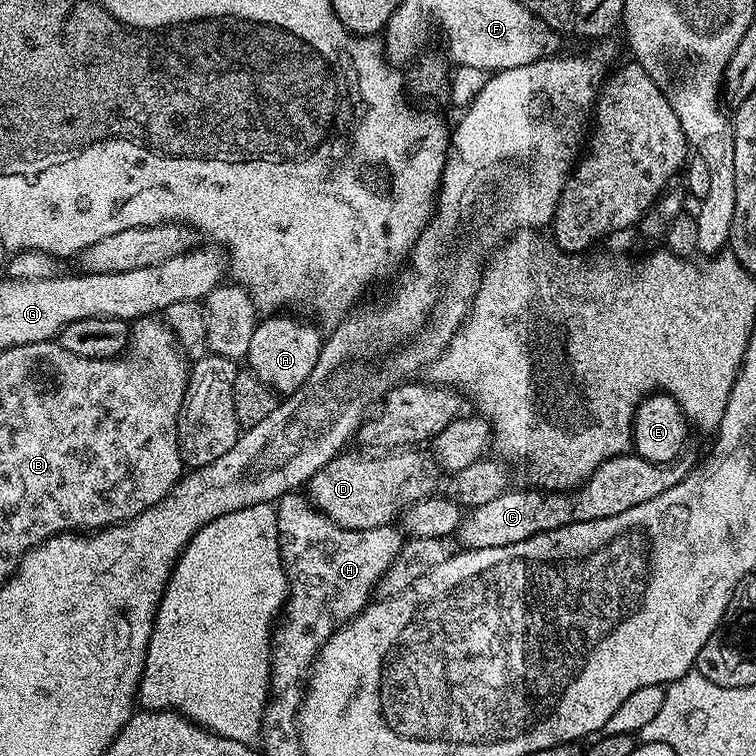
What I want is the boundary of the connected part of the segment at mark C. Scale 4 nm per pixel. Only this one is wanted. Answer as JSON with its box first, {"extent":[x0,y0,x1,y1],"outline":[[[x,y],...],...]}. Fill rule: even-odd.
{"extent":[454,450,698,550],"outline":[[[691,450],[681,452],[678,459],[673,460],[671,464],[646,462],[635,454],[612,456],[606,462],[602,462],[598,470],[594,470],[594,474],[590,474],[590,478],[575,490],[567,492],[509,490],[498,494],[498,498],[493,498],[491,502],[467,509],[460,517],[460,525],[456,527],[454,536],[459,547],[464,550],[493,548],[510,546],[514,542],[526,542],[526,538],[558,530],[567,524],[610,518],[614,514],[622,514],[622,510],[630,510],[630,506],[638,506],[638,502],[650,502],[650,498],[666,494],[670,486],[678,486],[682,478],[689,476],[697,463],[698,456]]]}

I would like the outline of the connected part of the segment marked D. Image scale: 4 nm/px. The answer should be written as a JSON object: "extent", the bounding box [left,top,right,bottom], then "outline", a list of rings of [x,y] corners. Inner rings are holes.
{"extent":[306,446,442,530],"outline":[[[409,446],[401,448],[393,448],[391,450],[359,450],[360,452],[351,452],[351,450],[345,450],[340,453],[339,456],[335,456],[330,462],[326,462],[326,466],[322,466],[322,470],[318,470],[318,474],[314,474],[308,479],[306,485],[306,495],[312,502],[312,507],[316,511],[321,512],[326,518],[330,518],[338,526],[343,528],[349,528],[350,530],[370,530],[371,528],[386,528],[393,523],[392,520],[401,515],[405,508],[410,507],[414,502],[418,502],[422,498],[433,495],[437,491],[436,483],[439,482],[440,476],[442,477],[441,469],[438,467],[435,460],[427,451],[422,451],[419,447]]]}

